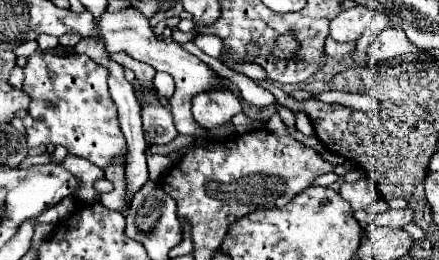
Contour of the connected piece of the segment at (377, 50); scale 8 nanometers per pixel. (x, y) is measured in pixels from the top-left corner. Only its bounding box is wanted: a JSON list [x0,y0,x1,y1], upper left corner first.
[367,27,417,63]

